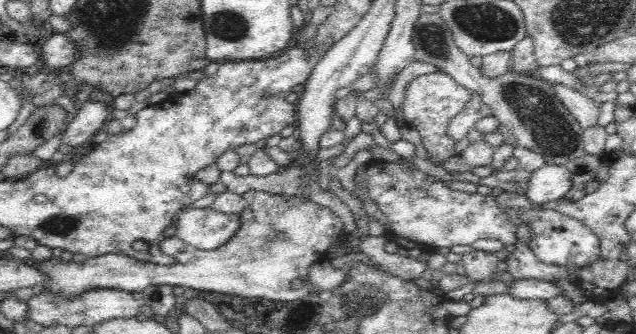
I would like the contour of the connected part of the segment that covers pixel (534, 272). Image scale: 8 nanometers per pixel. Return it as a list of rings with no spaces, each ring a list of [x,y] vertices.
[[[529,227],[518,228],[518,241],[515,250],[506,258],[508,271],[513,279],[532,279],[549,282],[549,266],[539,261],[535,253],[527,247],[527,242],[531,240]]]

